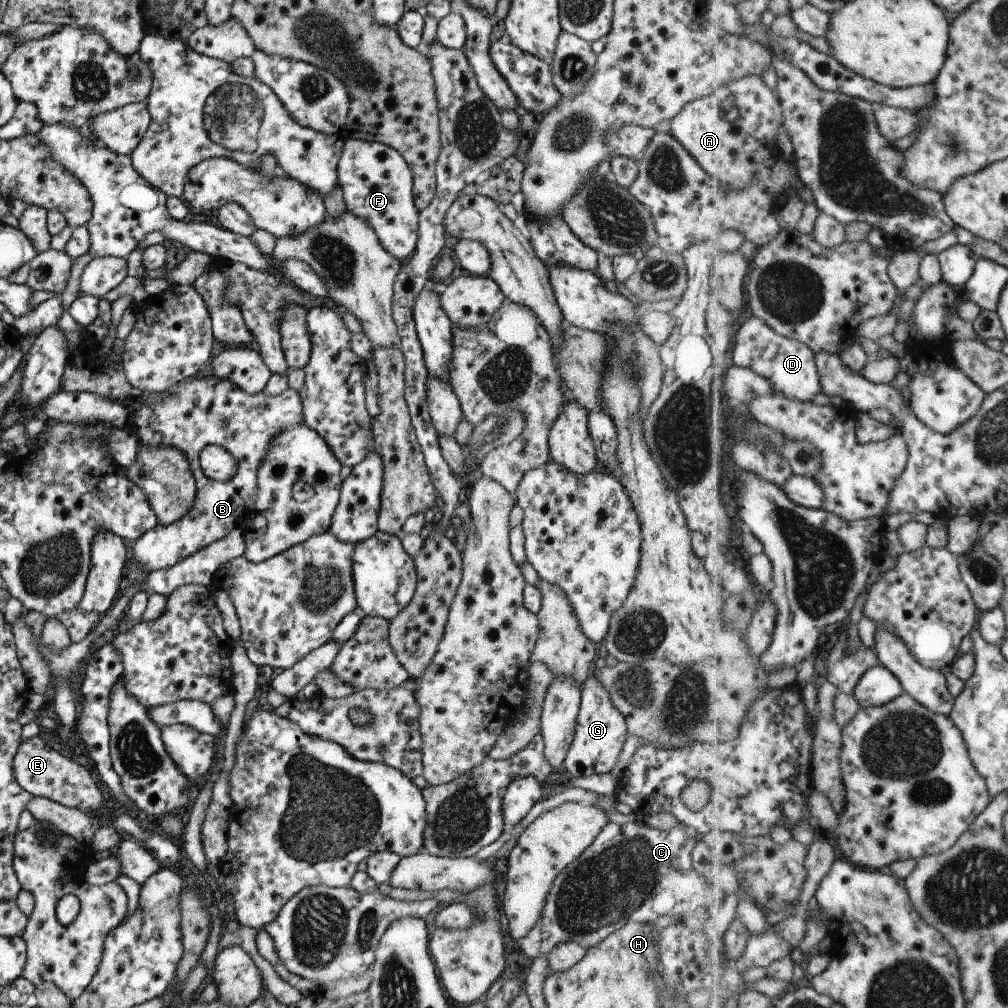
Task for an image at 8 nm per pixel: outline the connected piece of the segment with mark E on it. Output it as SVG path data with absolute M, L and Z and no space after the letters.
M39 735L21 742L13 759L13 768L18 785L31 796L45 797L91 815L105 810L102 792L98 784L92 780L91 772L80 764L64 758L60 752L50 748Z

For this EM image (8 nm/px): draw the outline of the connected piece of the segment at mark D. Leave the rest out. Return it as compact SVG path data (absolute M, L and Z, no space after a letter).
M745 314L736 331L732 360L740 367L752 368L774 384L775 393L798 401L813 401L823 391L822 376L817 364L817 352L807 343L779 334L762 318Z

